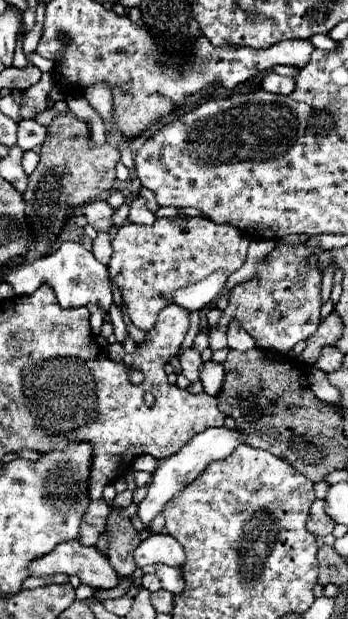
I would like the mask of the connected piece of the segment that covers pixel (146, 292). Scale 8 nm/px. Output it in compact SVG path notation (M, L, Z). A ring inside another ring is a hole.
M163 217L153 225L125 223L113 239L109 277L119 287L127 315L137 329L151 331L157 315L171 305L177 289L189 287L203 277L225 269L237 271L247 255L247 235L233 225L213 223L205 217Z

